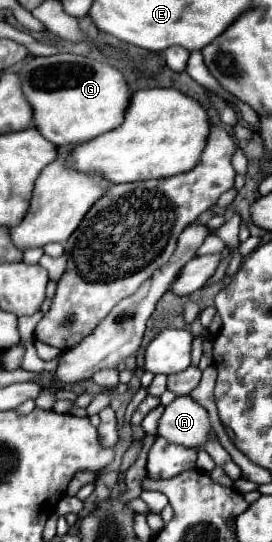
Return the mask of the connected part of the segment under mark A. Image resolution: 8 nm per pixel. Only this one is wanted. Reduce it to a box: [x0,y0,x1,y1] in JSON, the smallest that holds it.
[158,395,214,449]

